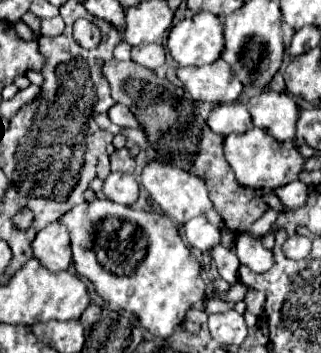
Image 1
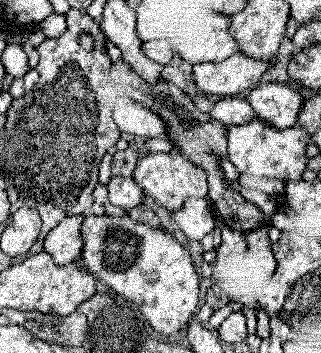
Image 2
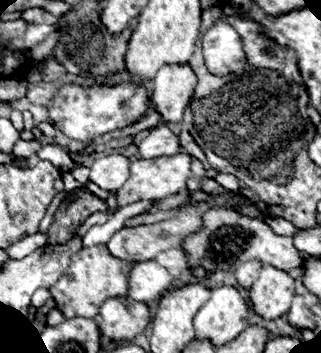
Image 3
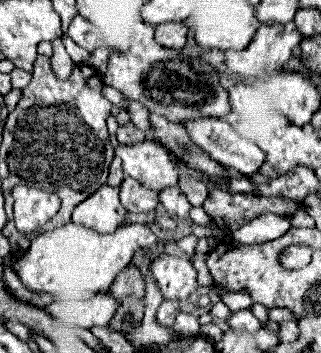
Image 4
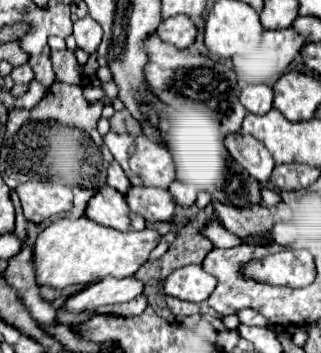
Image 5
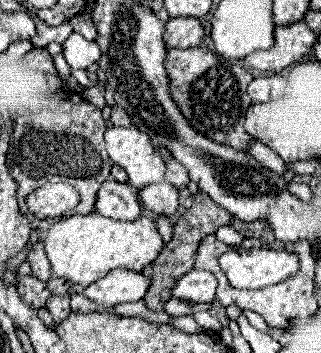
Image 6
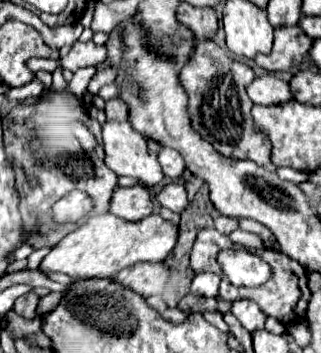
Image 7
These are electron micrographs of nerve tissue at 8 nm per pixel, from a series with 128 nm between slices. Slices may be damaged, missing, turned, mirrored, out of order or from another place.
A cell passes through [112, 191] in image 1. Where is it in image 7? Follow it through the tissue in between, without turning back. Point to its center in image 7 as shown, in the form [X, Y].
[174, 197]

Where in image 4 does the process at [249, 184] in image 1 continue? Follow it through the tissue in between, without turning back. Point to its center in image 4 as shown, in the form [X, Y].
[287, 146]

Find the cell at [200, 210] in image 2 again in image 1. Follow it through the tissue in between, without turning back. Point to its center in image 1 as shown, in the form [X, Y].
[201, 234]

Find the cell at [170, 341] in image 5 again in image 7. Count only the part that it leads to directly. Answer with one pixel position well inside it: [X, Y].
[110, 340]

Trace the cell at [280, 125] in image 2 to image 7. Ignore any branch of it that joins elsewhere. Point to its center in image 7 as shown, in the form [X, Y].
[312, 89]

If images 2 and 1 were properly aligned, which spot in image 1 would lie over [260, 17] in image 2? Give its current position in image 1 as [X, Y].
[257, 20]

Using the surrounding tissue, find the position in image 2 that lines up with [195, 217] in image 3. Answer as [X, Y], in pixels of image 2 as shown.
[163, 119]

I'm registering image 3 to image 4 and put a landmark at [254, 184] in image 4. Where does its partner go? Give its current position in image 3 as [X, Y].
[83, 240]

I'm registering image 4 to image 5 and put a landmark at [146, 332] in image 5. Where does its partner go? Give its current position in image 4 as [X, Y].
[138, 344]

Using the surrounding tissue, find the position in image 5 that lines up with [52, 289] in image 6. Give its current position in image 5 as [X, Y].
[43, 290]

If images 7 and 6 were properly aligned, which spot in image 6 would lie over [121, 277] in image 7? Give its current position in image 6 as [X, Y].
[115, 278]

